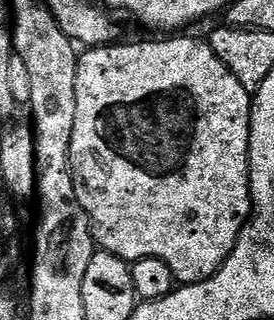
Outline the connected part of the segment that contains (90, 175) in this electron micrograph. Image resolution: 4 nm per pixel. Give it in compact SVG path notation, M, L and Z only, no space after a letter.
M186 36L127 46L91 46L81 51L70 163L95 243L131 264L141 258L164 260L179 283L189 284L214 277L250 221L252 96L220 64L209 41L182 37Z

